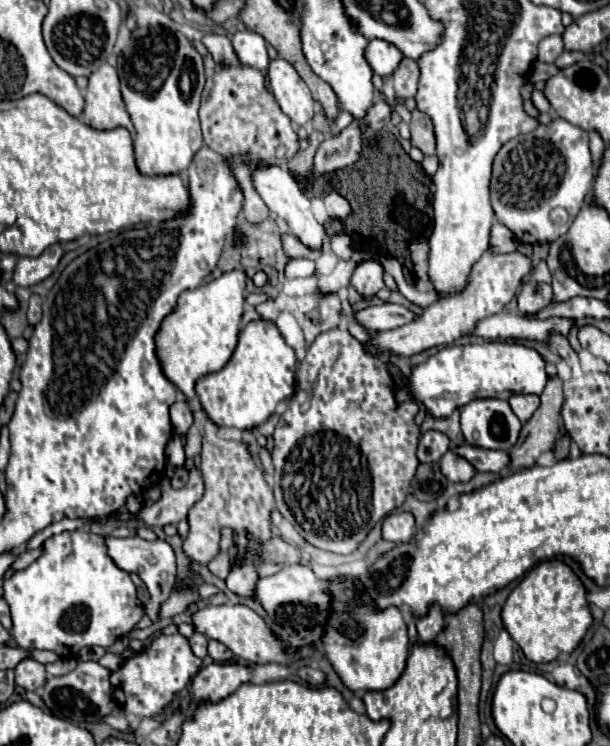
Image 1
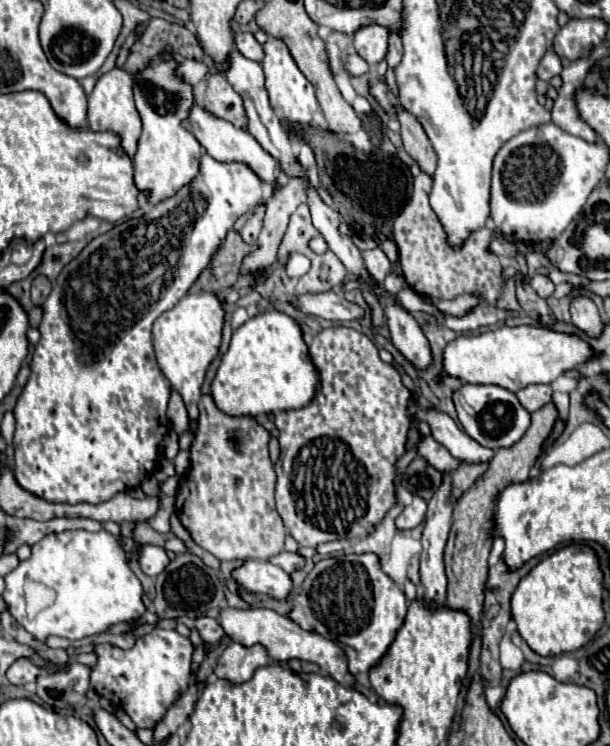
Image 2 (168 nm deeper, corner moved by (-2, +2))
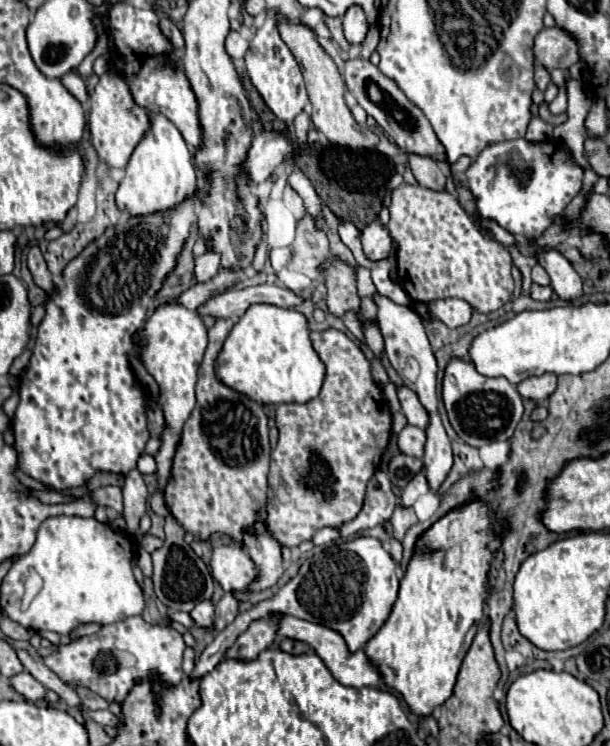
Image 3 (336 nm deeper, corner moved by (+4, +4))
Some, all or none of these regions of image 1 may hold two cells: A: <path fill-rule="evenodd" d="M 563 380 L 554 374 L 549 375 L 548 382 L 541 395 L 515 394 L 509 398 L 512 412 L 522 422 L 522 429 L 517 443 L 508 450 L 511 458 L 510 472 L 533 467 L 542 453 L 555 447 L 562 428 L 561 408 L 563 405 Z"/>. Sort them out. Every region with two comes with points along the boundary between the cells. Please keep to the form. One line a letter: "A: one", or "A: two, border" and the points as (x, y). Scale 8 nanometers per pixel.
A: two, border (540, 395), (538, 406), (530, 418), (522, 423)

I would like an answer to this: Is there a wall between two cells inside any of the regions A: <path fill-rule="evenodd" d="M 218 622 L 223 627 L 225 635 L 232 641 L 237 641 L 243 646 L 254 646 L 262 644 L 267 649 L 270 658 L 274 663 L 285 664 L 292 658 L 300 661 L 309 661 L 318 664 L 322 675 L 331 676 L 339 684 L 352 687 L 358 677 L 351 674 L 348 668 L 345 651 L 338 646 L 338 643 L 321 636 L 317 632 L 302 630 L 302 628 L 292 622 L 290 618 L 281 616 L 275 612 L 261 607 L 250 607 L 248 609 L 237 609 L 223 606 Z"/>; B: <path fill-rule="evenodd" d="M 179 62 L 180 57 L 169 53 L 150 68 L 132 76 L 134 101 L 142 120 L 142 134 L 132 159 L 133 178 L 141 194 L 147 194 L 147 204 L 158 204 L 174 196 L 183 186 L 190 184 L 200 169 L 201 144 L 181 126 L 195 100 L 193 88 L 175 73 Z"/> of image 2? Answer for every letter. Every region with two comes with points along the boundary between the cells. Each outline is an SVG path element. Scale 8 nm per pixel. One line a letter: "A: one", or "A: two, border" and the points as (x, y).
A: one
B: one

